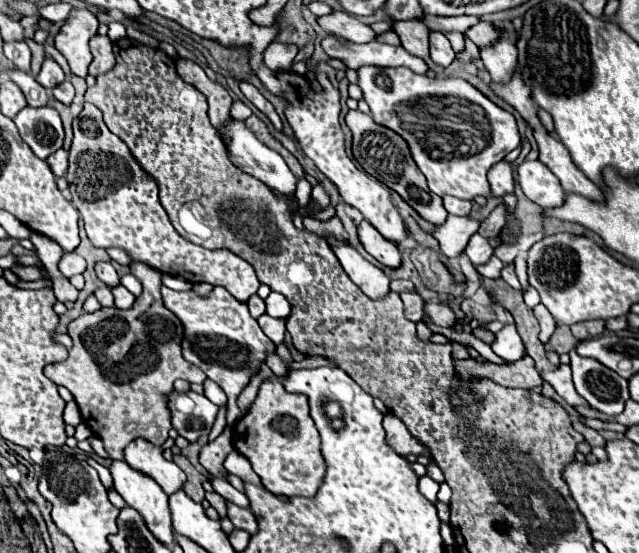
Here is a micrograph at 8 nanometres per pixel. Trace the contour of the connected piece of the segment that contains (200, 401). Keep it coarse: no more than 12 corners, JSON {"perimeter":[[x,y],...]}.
{"perimeter":[[176,390],[169,396],[175,430],[189,442],[207,436],[219,406]]}

